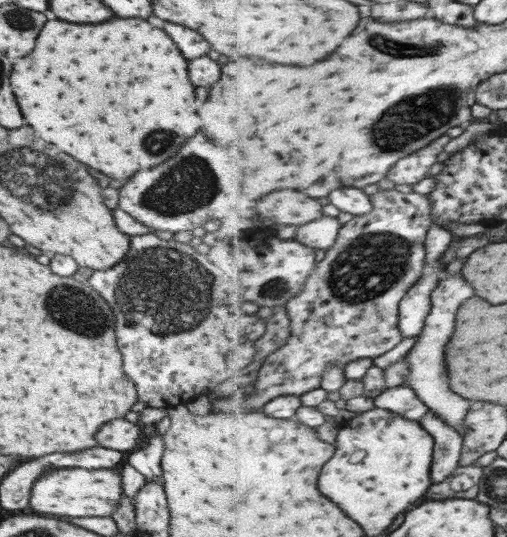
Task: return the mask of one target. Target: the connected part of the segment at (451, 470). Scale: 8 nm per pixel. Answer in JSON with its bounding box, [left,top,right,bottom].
[421,411,464,483]

